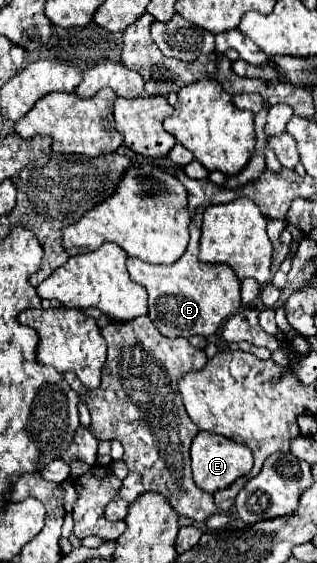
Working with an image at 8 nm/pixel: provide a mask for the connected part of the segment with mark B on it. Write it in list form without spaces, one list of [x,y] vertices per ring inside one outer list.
[[[199,207],[195,211],[193,223],[191,223],[191,241],[189,241],[187,251],[173,265],[149,265],[149,263],[145,263],[145,261],[141,261],[137,257],[127,257],[127,271],[129,271],[131,279],[147,289],[147,295],[149,295],[149,317],[151,317],[153,325],[157,325],[157,329],[163,335],[171,337],[171,339],[175,339],[175,337],[193,337],[193,335],[209,337],[209,335],[213,335],[219,329],[219,325],[229,315],[233,315],[241,307],[237,273],[233,269],[229,269],[225,263],[211,265],[211,263],[203,263],[203,261],[197,259],[197,255],[199,255],[201,221],[203,221],[203,207]]]

